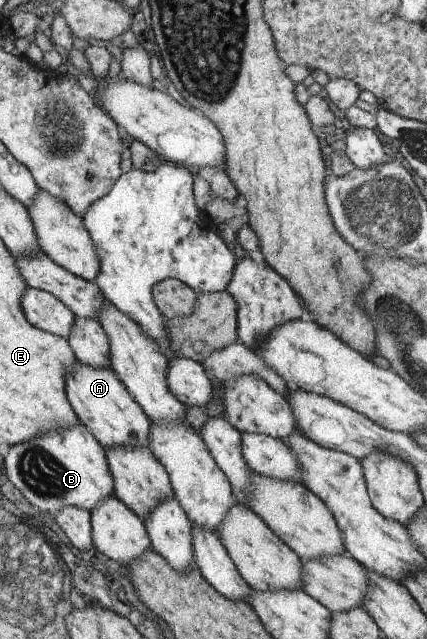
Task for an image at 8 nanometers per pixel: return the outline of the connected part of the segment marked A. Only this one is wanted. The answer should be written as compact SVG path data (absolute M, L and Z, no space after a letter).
M77 361L66 378L69 404L79 422L87 426L106 450L123 445L149 448L151 420L113 369L97 368Z

